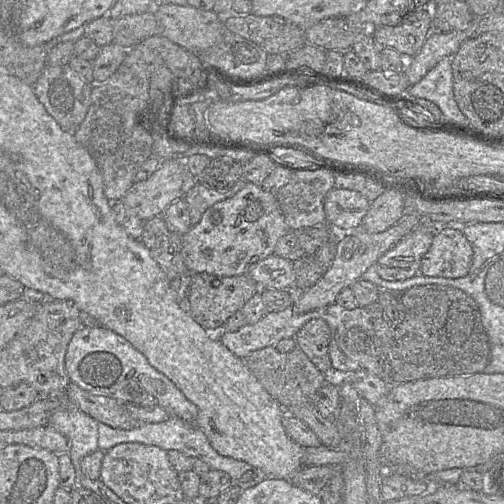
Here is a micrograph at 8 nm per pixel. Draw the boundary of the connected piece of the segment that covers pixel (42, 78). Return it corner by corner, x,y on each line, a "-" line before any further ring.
46,65
33,86
35,95
44,105
47,112
66,132
74,135
86,117
91,104
93,84
86,82
75,70
66,66

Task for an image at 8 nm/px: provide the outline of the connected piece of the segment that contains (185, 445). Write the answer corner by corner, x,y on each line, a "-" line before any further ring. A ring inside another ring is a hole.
171,416
169,419
161,423
140,424
130,430
113,428
105,423
98,424
99,450
106,452
118,444
127,442
138,442
145,445
157,446
165,451
177,450
184,455
200,459
208,464
210,469
227,473
232,480
232,485
234,482
242,491
252,488
268,478
262,470
255,468
244,461
220,455
211,446
206,435
201,429
199,429
195,424
187,423
175,416
-
247,471
252,471
254,476
253,479
247,482
239,482
241,476

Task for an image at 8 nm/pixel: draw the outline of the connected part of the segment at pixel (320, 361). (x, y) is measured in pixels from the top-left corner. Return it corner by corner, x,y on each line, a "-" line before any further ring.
320,318
308,321
297,331
294,339
319,371
332,376
332,363
328,351
331,330
326,321

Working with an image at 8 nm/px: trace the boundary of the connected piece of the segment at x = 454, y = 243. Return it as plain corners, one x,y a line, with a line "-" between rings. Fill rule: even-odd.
459,226
436,228
433,241
420,261
419,273
428,277
461,278
467,275
473,250

